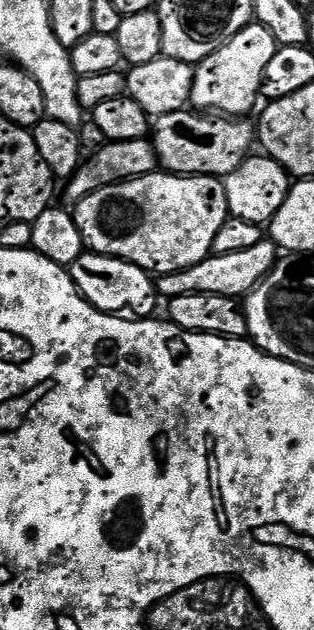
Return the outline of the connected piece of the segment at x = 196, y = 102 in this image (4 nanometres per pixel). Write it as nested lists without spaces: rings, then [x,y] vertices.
[[[250,24],[235,34],[225,46],[206,56],[206,60],[195,63],[191,105],[197,111],[215,112],[221,116],[251,115],[251,110],[257,109],[256,100],[261,97],[266,66],[277,49],[274,36],[270,36],[266,28]]]

